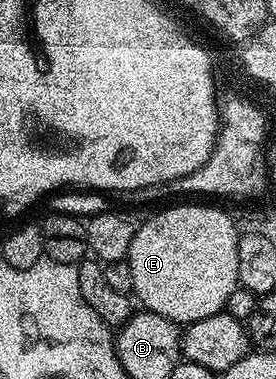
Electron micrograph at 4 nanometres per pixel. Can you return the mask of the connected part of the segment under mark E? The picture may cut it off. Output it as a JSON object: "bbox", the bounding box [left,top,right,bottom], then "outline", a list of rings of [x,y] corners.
{"bbox":[127,203,239,325],"outline":[[[185,203],[151,216],[134,230],[127,256],[136,302],[178,325],[222,314],[227,297],[239,285],[238,234],[232,217],[217,207]]]}

